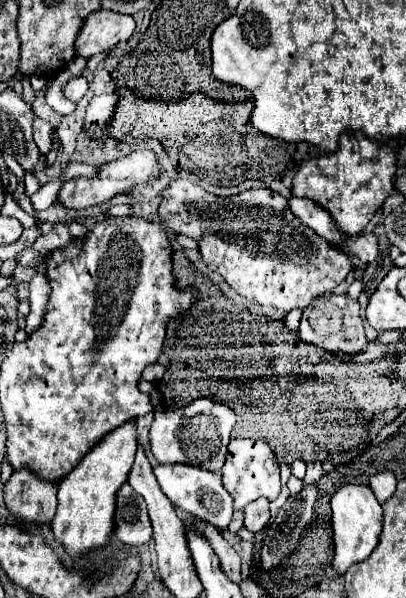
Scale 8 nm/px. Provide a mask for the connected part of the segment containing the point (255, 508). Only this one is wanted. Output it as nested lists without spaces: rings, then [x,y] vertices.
[[[257,499],[245,507],[245,527],[251,533],[259,533],[267,523],[269,523],[269,501],[267,499]]]

